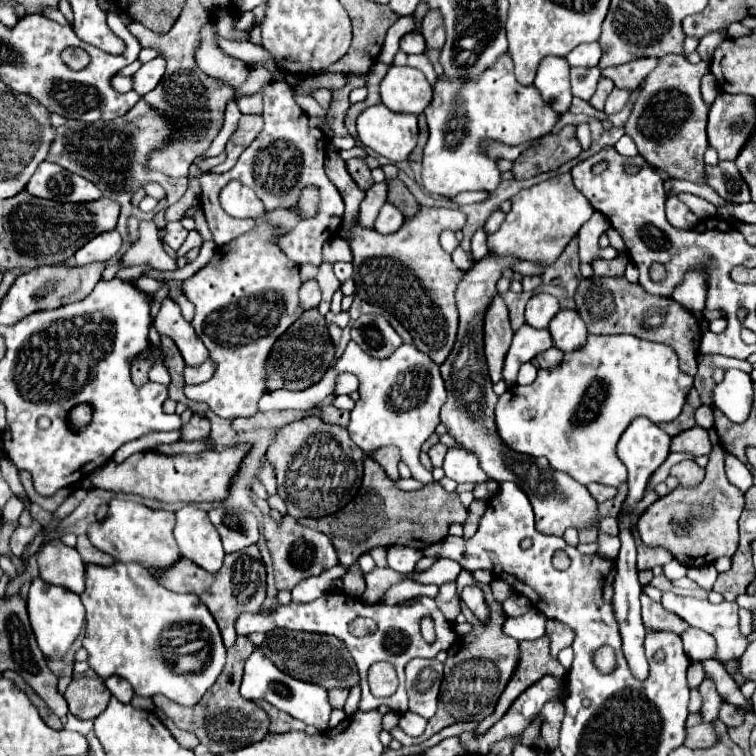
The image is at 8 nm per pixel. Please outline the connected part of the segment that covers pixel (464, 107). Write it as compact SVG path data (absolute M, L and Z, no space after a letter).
M508 54L498 56L496 64L478 78L440 76L434 84L434 98L424 114L430 126L430 138L424 146L422 182L428 192L444 198L454 198L468 190L492 192L502 182L498 158L484 152L482 140L518 146L550 134L560 118L560 114L542 100L536 86L516 82L514 64Z

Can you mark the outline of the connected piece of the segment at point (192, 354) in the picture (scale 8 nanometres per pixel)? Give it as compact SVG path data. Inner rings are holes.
M166 298L162 302L162 308L156 316L156 330L160 336L168 336L174 340L174 344L182 352L186 364L198 366L208 358L206 346L196 336L192 324L182 318L178 306L174 306L174 302L170 302L170 298Z

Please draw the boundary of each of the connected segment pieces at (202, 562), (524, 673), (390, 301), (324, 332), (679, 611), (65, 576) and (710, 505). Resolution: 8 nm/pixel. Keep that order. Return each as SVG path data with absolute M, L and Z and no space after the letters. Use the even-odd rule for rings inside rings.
M192 504L176 512L174 536L184 558L214 574L222 568L224 548L208 514Z
M542 636L538 640L530 640L530 642L524 640L524 642L520 642L520 650L522 650L522 658L520 658L518 670L514 672L514 678L508 682L506 690L502 692L496 710L476 726L476 730L474 730L476 736L486 734L488 728L492 728L508 712L512 702L528 686L538 682L542 676L546 676L546 674L552 674L558 678L564 676L564 672L566 672L564 666L556 658L550 656L550 638L548 636Z
M426 208L404 222L394 234L378 234L354 226L352 254L354 254L354 282L356 294L380 308L386 308L414 338L414 346L428 354L436 364L442 364L454 346L458 330L458 310L454 306L454 292L462 280L462 272L454 266L452 256L442 250L438 238L446 228L462 228L466 214L448 208Z
M318 308L306 310L274 344L266 360L266 390L306 390L320 382L334 360L334 344Z
M666 592L662 596L662 606L680 616L688 626L694 626L694 628L700 628L704 632L710 632L710 636L714 636L716 640L716 654L714 654L714 660L726 664L730 660L736 660L744 654L746 646L748 646L748 640L746 636L740 632L740 626L738 626L738 604L736 602L720 602L720 604L712 604L708 600L702 600L702 598L686 598L686 596L676 596L676 594L670 594Z
M60 540L46 542L36 554L40 578L48 584L64 586L76 594L82 594L86 588L86 564L82 562L76 548L64 546Z
M710 452L706 476L698 486L678 486L664 498L658 498L636 522L636 530L650 548L666 548L684 566L706 566L720 556L732 556L738 548L738 518L744 510L744 494L736 490L724 472L724 454ZM674 524L692 526L688 534L676 534Z

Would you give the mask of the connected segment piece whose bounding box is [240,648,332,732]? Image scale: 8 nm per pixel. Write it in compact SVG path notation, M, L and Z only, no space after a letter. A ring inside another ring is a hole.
M256 648L256 652L248 658L246 668L244 668L244 680L242 680L242 688L240 694L246 700L266 700L272 706L276 706L278 710L290 714L296 720L302 720L304 724L314 726L318 732L326 732L328 730L328 722L330 722L330 712L332 706L328 704L328 690L322 686L314 686L310 682L302 682L302 680L294 680L286 674L282 674L264 654L260 648Z

